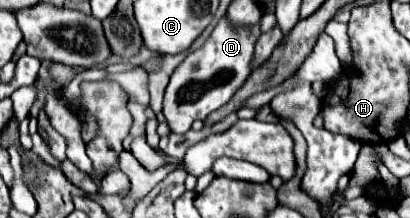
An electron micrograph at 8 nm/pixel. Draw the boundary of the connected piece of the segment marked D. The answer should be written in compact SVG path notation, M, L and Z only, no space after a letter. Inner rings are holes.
M221 17L217 27L213 29L211 37L205 41L203 47L189 53L179 67L173 71L171 81L165 91L163 101L163 115L171 127L173 133L187 133L191 129L191 123L197 119L205 119L209 113L223 107L247 81L253 69L253 55L255 55L255 43L261 35L259 23L257 25L237 25L233 27L227 17ZM203 85L211 85L203 91Z

